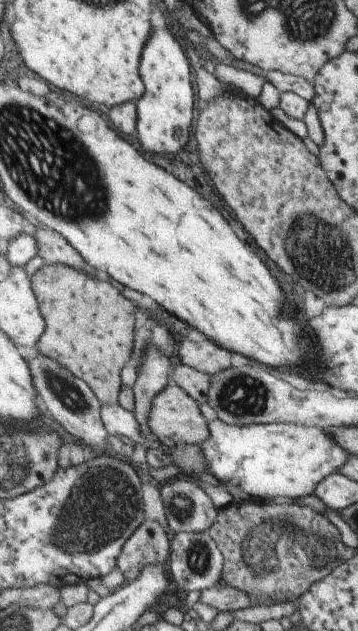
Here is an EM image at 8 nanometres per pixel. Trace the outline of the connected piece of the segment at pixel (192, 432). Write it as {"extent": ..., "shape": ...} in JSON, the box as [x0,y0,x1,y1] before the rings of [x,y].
{"extent":[149,382,211,444],"shape":[[[172,382],[155,398],[149,425],[157,433],[159,441],[165,443],[172,441],[176,444],[202,444],[211,437],[209,421],[201,415],[197,399],[193,399],[193,396],[189,395],[183,387]]]}

